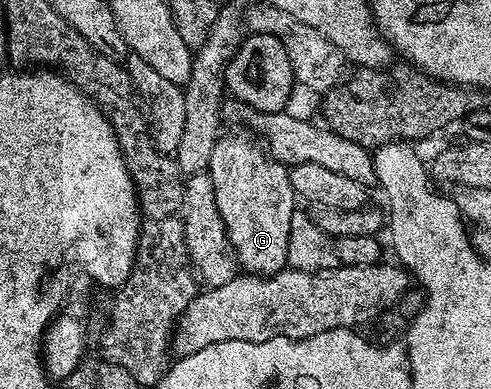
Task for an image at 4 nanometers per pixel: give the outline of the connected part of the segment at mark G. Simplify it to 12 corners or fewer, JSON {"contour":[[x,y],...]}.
{"contour":[[248,132],[217,138],[207,170],[238,266],[289,263],[289,169]]}

